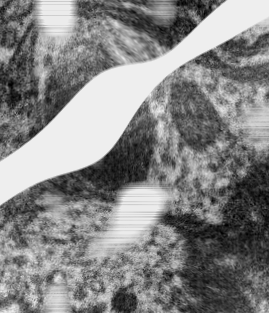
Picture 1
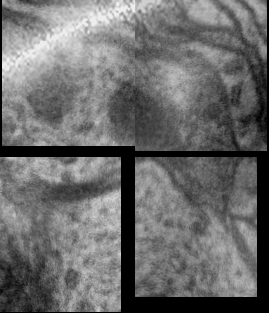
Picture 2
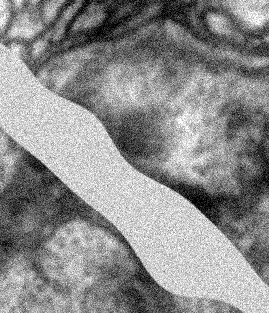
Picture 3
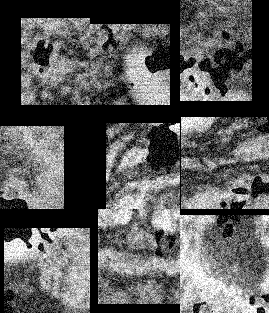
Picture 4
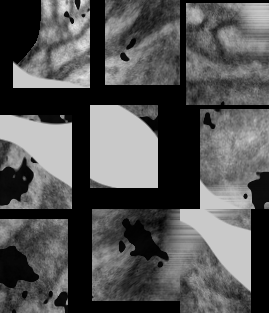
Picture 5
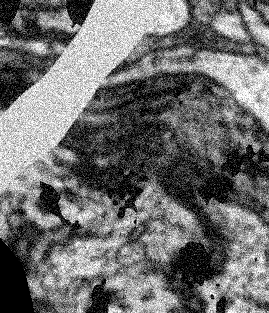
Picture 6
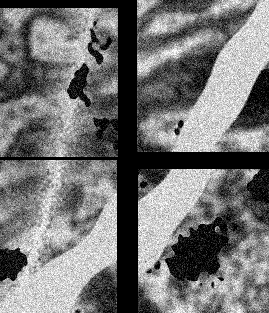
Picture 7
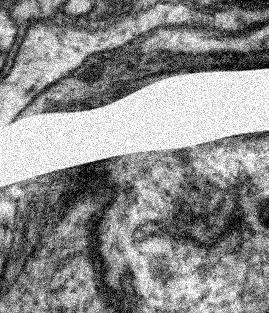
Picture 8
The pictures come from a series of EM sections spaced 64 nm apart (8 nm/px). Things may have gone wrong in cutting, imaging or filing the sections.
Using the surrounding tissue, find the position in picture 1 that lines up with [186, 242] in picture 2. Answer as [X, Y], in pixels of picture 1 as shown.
[41, 257]

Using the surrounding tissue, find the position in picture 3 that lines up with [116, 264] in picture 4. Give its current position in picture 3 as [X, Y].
[170, 39]

